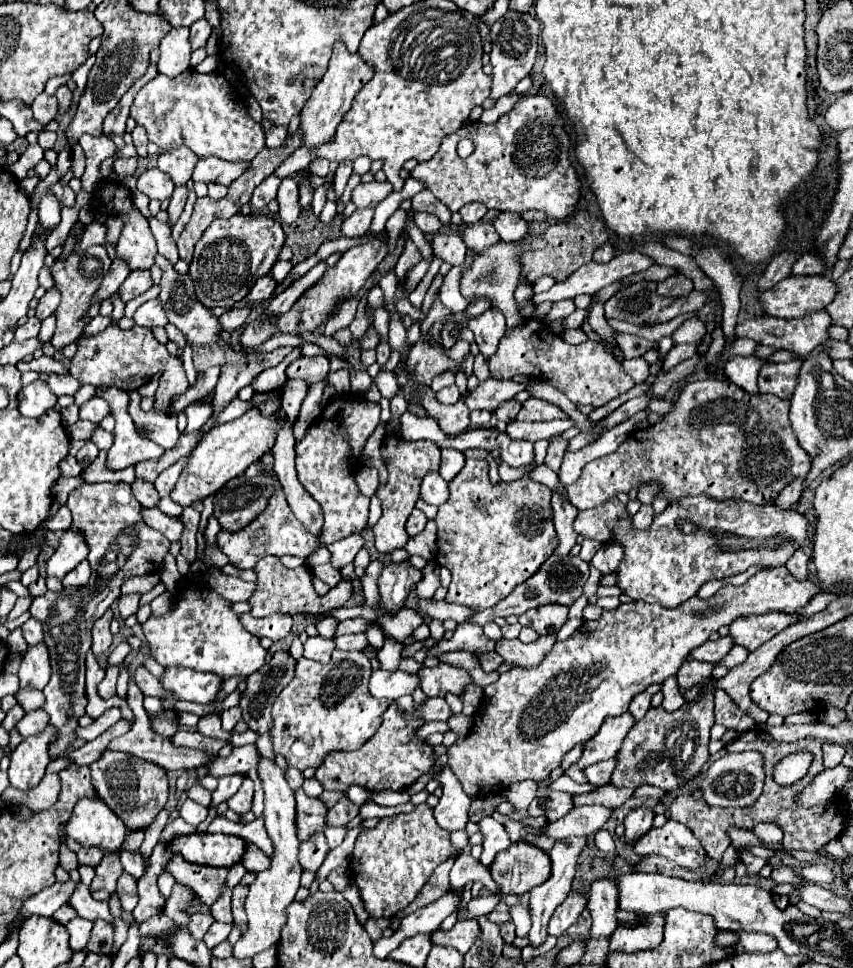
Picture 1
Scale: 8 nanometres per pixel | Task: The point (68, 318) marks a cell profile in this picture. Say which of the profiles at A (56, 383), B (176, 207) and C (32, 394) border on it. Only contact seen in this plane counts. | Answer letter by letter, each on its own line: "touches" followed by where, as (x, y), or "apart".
A: apart
B: apart
C: apart

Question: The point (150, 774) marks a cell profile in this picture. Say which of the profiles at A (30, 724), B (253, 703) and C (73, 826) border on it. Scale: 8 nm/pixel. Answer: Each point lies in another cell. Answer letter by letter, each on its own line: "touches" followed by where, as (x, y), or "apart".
A: apart
B: apart
C: touches (113, 811)

